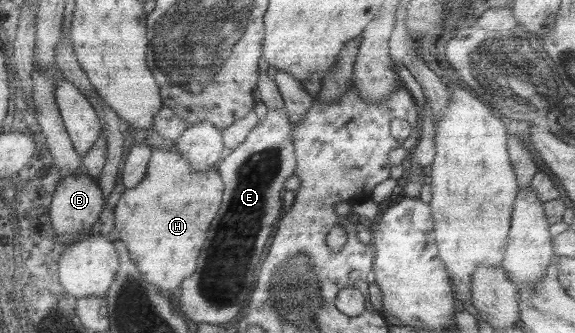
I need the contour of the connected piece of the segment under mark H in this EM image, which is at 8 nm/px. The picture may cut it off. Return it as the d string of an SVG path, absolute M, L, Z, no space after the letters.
M153 148L143 179L135 187L125 188L113 207L112 214L115 217L113 231L119 234L119 241L127 247L129 259L135 263L141 278L149 286L155 287L162 297L167 298L177 289L181 279L189 277L189 273L195 269L195 259L205 241L207 225L213 219L217 205L220 204L223 187L214 166L211 166L209 170L195 173L195 171L191 171L187 159L183 158L179 152L167 148Z

